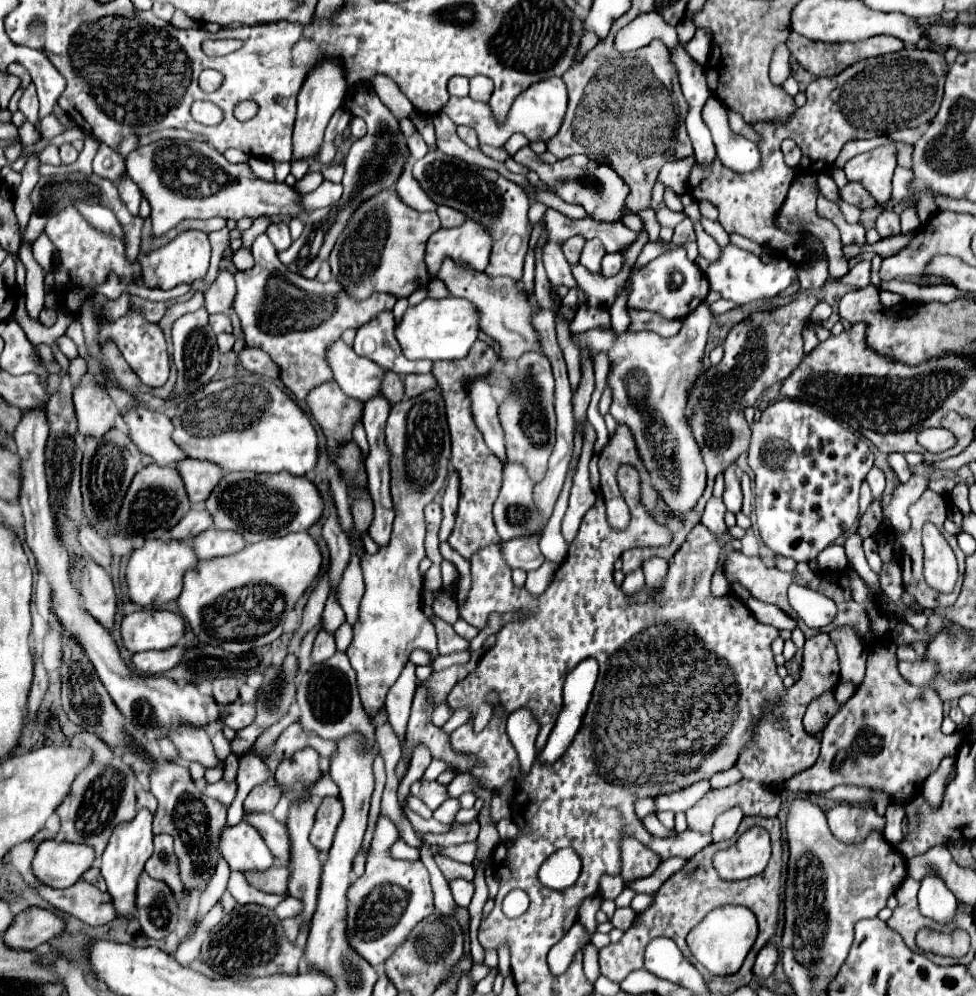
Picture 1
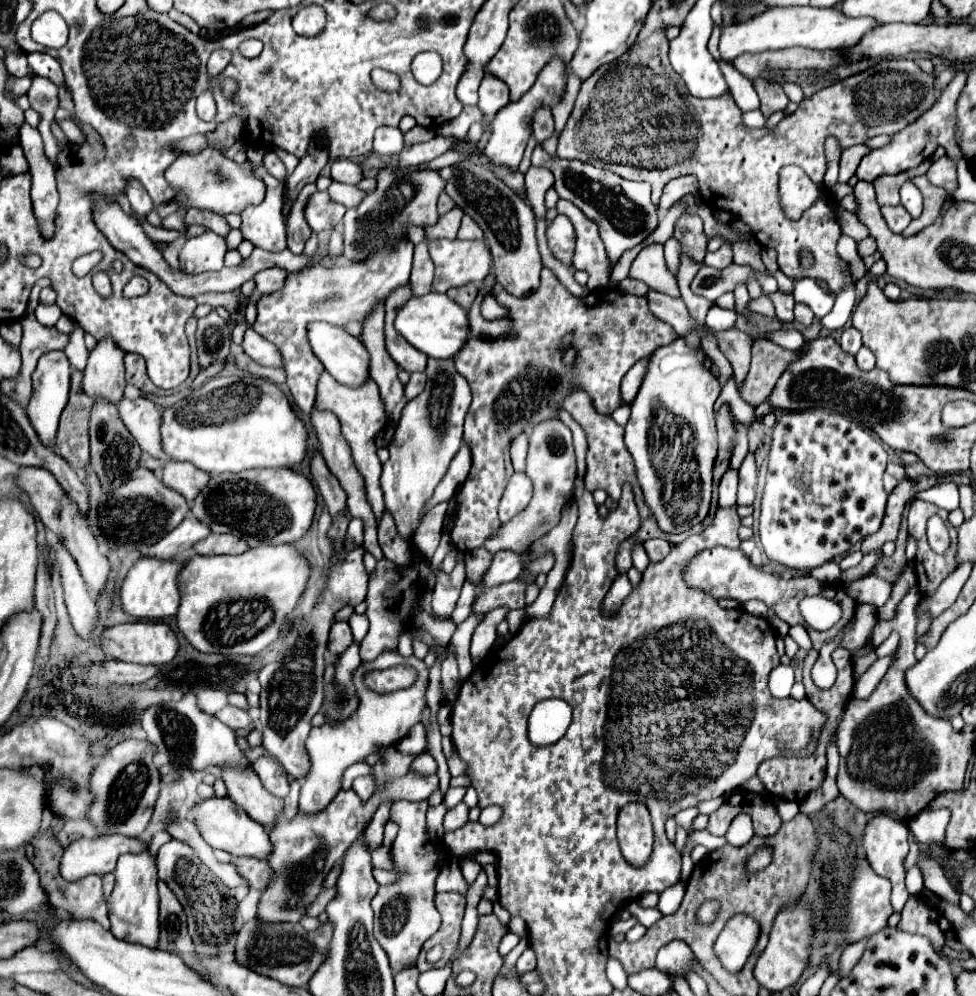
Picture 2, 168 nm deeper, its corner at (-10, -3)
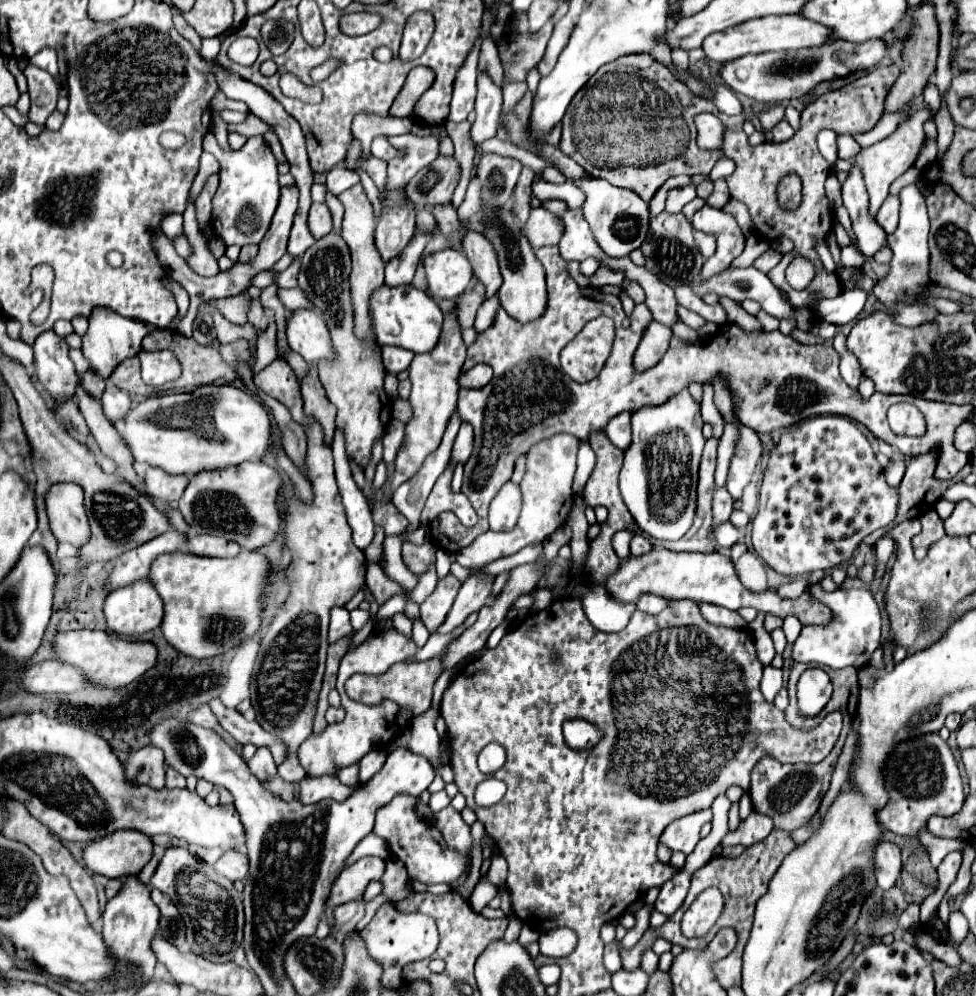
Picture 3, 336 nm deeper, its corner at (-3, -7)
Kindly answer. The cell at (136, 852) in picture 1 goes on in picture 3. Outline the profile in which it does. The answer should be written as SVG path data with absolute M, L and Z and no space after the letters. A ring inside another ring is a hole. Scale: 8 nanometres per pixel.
M123 876L121 882L123 882L121 890L113 898L109 898L109 902L103 910L103 938L105 938L105 944L111 948L111 954L119 962L139 966L143 976L147 980L151 980L153 968L157 962L157 958L151 950L151 942L157 932L159 908L151 900L149 886L143 884L137 876Z

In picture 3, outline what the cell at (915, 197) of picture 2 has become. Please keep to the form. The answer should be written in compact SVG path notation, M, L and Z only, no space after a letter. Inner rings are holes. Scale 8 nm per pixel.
M905 186L899 192L901 200L901 220L899 228L889 236L889 246L893 250L891 270L885 278L877 282L873 288L873 294L893 312L899 324L903 326L919 326L923 322L929 322L937 316L935 310L919 306L911 302L923 288L927 288L929 282L929 248L927 248L927 234L929 234L929 216L925 206L925 196L917 190L917 186Z

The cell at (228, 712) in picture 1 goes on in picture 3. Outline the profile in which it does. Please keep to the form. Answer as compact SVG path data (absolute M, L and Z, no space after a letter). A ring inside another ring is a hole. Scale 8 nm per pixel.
M207 704L201 706L201 708L195 712L195 716L191 718L191 722L197 724L197 726L203 726L203 728L215 728L215 726L219 724L217 716L211 712L211 708L209 708Z

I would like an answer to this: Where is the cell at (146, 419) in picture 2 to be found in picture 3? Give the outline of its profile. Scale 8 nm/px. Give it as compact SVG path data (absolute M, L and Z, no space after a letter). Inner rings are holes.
M109 386L103 392L101 404L103 404L103 412L105 412L105 416L107 416L109 422L123 420L125 412L129 412L129 408L133 408L129 394L127 392L121 392L117 386Z

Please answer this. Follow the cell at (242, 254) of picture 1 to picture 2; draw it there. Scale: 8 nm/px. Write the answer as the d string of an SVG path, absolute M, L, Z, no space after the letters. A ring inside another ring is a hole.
M268 268L264 272L258 272L254 276L256 280L256 290L260 294L270 294L270 292L278 292L284 288L284 282L286 282L286 276L288 272L284 272L282 268Z

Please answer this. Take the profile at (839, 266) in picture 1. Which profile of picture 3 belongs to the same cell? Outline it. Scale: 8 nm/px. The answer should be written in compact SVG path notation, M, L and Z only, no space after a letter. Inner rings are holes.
M785 176L781 184L777 186L777 202L785 212L793 212L793 208L799 208L801 204L801 180L797 176Z

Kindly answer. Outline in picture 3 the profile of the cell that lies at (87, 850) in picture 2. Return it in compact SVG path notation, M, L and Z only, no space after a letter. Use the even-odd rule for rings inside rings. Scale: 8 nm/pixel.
M121 830L87 844L83 850L83 864L95 874L121 878L125 874L139 874L151 860L151 852L153 844L149 836L137 830Z

